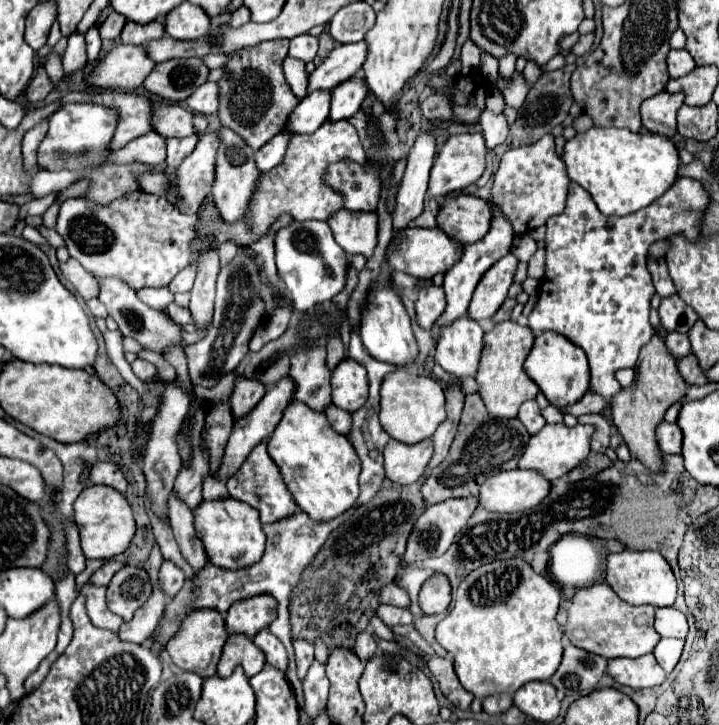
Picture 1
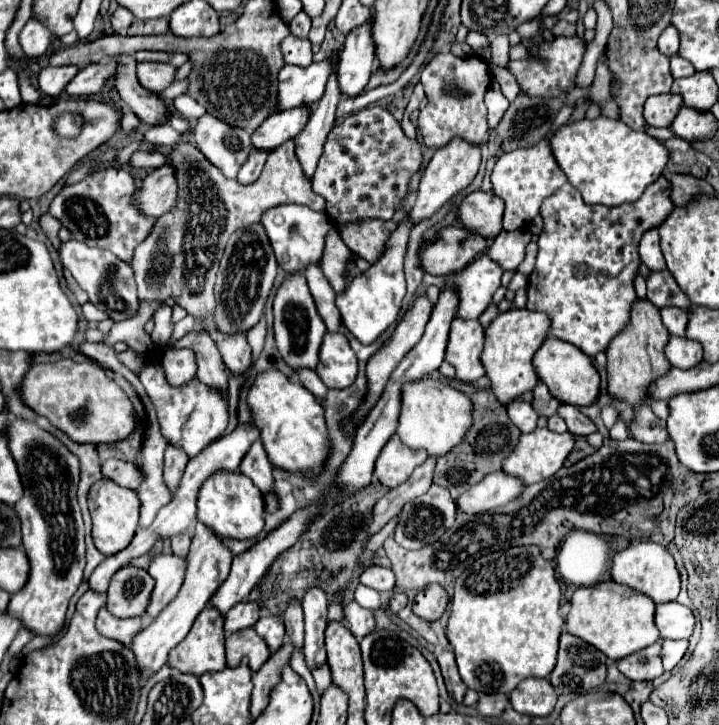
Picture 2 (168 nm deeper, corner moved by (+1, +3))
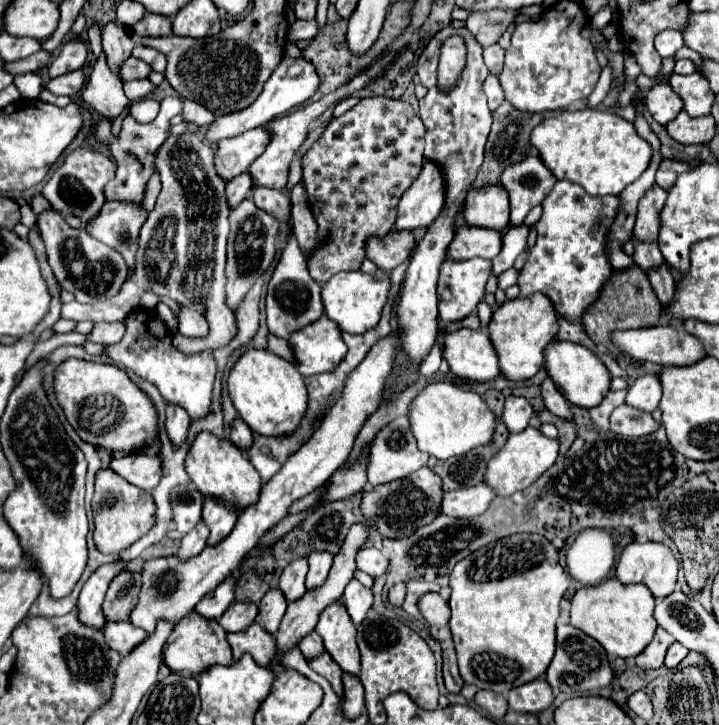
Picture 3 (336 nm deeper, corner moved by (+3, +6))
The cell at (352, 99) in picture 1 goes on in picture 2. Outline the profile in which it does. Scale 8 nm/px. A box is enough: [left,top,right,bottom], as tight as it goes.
[338,25,374,97]

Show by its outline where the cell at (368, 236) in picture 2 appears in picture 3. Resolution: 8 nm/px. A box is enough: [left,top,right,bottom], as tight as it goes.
[368,232,416,272]

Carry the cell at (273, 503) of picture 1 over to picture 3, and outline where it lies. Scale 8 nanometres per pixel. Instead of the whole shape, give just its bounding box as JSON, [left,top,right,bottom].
[228,418,252,450]

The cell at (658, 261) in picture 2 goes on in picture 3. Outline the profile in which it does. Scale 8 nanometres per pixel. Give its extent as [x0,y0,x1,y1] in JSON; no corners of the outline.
[632,184,666,240]

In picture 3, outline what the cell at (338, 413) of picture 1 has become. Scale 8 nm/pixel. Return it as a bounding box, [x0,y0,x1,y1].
[268,334,292,360]

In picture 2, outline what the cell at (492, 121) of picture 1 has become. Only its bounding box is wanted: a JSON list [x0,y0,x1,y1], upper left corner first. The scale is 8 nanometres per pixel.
[486,85,508,129]

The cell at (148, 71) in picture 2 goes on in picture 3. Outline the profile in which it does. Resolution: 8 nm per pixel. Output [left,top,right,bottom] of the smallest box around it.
[120,56,150,82]

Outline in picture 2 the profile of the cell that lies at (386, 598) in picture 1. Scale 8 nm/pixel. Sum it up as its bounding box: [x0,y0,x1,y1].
[360,565,396,593]

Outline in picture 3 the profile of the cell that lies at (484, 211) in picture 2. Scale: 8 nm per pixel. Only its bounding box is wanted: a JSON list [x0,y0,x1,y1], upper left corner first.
[462,184,510,230]

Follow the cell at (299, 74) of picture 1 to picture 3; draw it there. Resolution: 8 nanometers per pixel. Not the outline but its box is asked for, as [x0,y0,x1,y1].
[288,20,318,42]

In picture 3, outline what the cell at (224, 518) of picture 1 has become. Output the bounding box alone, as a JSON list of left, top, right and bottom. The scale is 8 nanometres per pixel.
[184,432,262,510]

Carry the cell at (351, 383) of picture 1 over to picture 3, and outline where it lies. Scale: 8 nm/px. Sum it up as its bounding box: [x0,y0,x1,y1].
[288,316,348,376]

